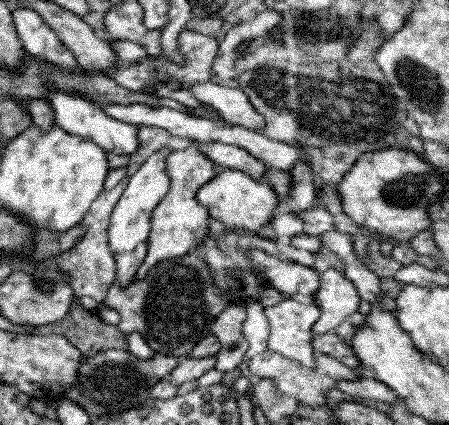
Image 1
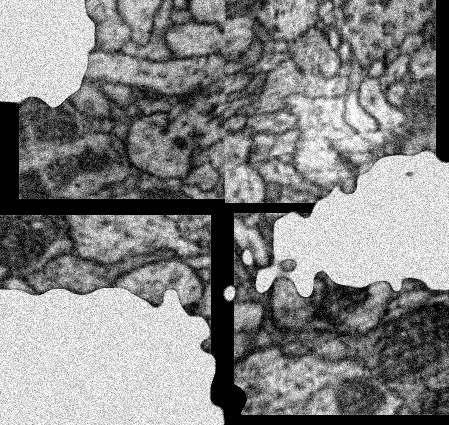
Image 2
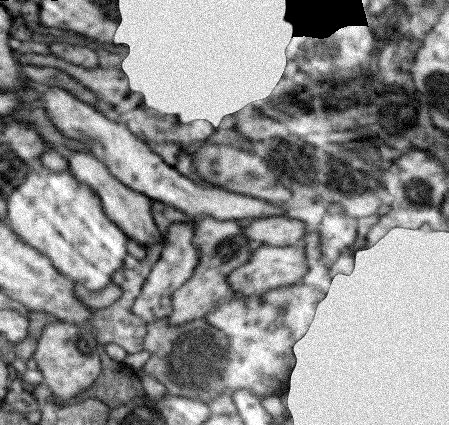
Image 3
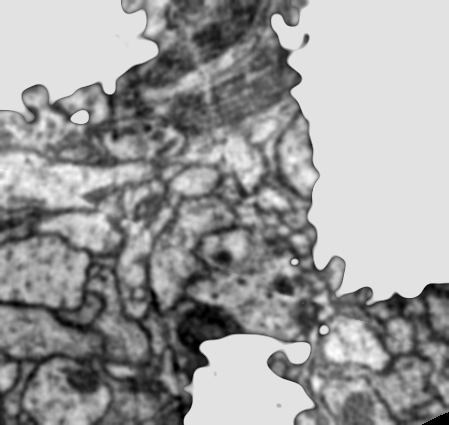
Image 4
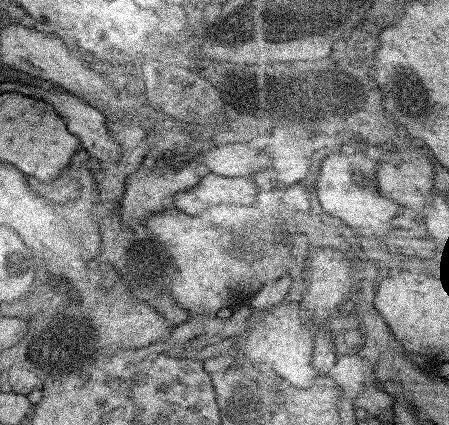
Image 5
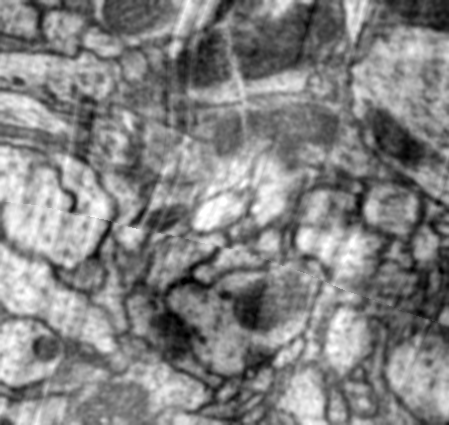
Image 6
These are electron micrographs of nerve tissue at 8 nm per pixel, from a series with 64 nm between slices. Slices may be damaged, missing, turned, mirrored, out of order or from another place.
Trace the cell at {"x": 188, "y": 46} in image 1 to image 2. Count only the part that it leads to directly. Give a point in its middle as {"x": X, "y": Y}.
{"x": 161, "y": 144}

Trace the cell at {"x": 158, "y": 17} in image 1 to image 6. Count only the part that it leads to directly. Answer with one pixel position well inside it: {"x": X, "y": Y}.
{"x": 95, "y": 39}

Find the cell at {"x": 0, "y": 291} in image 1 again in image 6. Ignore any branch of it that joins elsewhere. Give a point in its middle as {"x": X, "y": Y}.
{"x": 21, "y": 351}

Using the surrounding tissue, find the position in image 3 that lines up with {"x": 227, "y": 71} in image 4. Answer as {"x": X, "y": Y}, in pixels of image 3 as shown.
{"x": 347, "y": 132}

